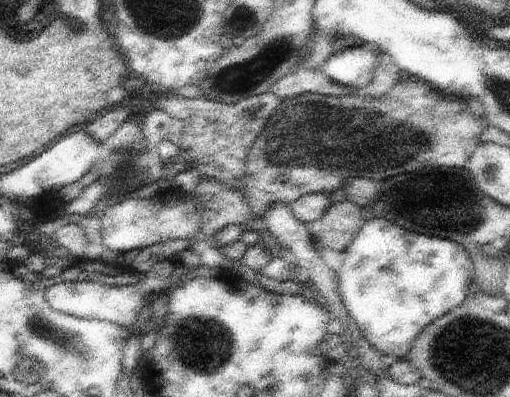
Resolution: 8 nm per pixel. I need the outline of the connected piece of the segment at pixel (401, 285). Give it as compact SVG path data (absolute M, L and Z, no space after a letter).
M383 218L365 221L344 253L343 263L337 270L343 304L362 336L384 356L393 354L398 359L407 359L417 336L430 323L463 305L475 287L475 266L468 249L445 238L403 229Z

